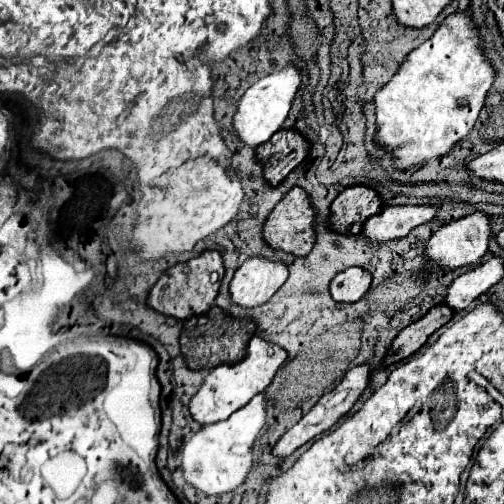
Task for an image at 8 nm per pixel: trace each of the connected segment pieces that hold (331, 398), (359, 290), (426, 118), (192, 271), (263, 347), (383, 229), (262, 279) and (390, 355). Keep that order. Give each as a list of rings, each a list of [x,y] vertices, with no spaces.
[[[365,364],[365,366],[357,366],[357,368],[351,368],[347,374],[345,374],[345,378],[341,380],[341,384],[335,388],[335,390],[331,390],[331,392],[327,392],[327,394],[323,394],[321,398],[319,398],[319,402],[291,428],[291,430],[287,430],[281,438],[279,438],[279,442],[273,446],[273,450],[271,450],[271,454],[273,456],[289,456],[289,454],[293,454],[299,446],[303,446],[305,442],[309,442],[309,440],[313,440],[313,438],[317,438],[319,434],[323,434],[323,432],[327,432],[341,416],[345,416],[349,410],[351,410],[351,406],[357,402],[357,398],[361,396],[361,392],[367,388],[367,384],[369,384],[369,374],[371,372],[371,368]]]
[[[349,268],[339,272],[331,284],[329,284],[329,294],[335,302],[351,304],[357,302],[365,296],[365,292],[371,286],[371,274],[361,270],[361,268]]]
[[[455,12],[447,16],[445,22],[437,28],[437,32],[419,48],[415,48],[405,58],[401,68],[395,72],[395,76],[375,94],[373,100],[375,122],[377,122],[375,142],[385,150],[389,150],[395,168],[411,174],[417,164],[447,154],[455,146],[455,142],[459,142],[469,134],[479,116],[479,110],[483,108],[485,94],[491,88],[493,80],[495,80],[495,70],[481,52],[479,32],[475,30],[471,16],[467,12]]]
[[[205,250],[199,256],[165,270],[161,274],[161,278],[155,282],[155,286],[149,290],[147,306],[155,312],[161,312],[163,316],[173,316],[179,320],[197,316],[197,314],[209,310],[209,306],[217,298],[217,290],[219,290],[223,272],[225,272],[225,268],[223,268],[221,254],[215,250]]]
[[[253,336],[249,340],[245,360],[241,360],[237,364],[221,364],[207,374],[201,388],[189,402],[189,412],[191,412],[193,420],[199,422],[201,426],[207,426],[207,424],[229,418],[237,408],[247,404],[249,398],[263,392],[271,384],[275,372],[283,366],[285,360],[287,360],[287,352],[283,348],[279,348],[277,344],[269,344],[259,336]]]
[[[389,206],[363,224],[363,236],[373,248],[405,238],[413,228],[429,222],[439,212],[437,206]]]
[[[249,258],[237,268],[229,294],[231,300],[241,308],[257,308],[265,304],[287,280],[287,266],[279,260]]]
[[[445,304],[431,308],[429,314],[425,314],[417,322],[409,324],[393,338],[381,366],[397,364],[397,362],[409,358],[411,354],[415,354],[437,328],[445,326],[451,320],[451,316],[453,316],[453,310],[449,310],[449,306],[445,306]]]

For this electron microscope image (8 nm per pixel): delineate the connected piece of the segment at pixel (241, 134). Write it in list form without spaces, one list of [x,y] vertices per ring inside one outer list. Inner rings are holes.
[[[287,66],[281,72],[273,72],[265,78],[261,78],[259,82],[255,82],[239,100],[237,104],[237,112],[233,114],[233,132],[237,136],[237,140],[245,146],[259,146],[263,142],[267,142],[285,122],[289,110],[291,110],[291,102],[293,96],[297,94],[301,84],[301,74],[295,66]]]

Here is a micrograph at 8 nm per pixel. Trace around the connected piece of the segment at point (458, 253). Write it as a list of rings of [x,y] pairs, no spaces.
[[[473,212],[461,220],[441,226],[427,242],[423,254],[437,268],[441,268],[445,272],[453,272],[457,268],[463,268],[463,266],[469,266],[469,264],[475,264],[481,260],[481,256],[487,252],[487,246],[489,246],[489,234],[491,234],[489,218],[483,212]]]

